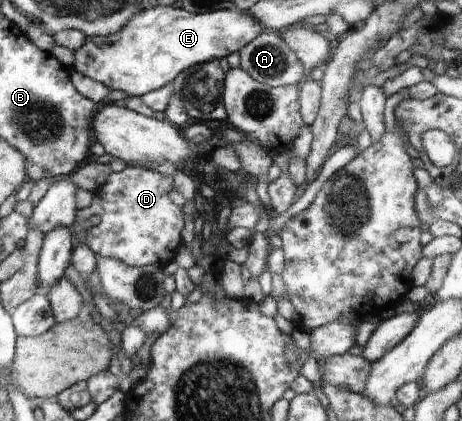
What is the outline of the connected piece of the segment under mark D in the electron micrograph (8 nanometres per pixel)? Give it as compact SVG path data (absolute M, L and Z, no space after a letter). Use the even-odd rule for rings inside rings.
M126 167L120 172L111 173L107 180L94 194L91 204L76 212L77 221L88 226L86 245L102 257L111 257L132 267L153 265L164 269L172 260L176 260L178 251L183 246L181 230L184 220L181 202L174 196L174 177L146 167ZM99 216L99 224L89 226L88 220Z

